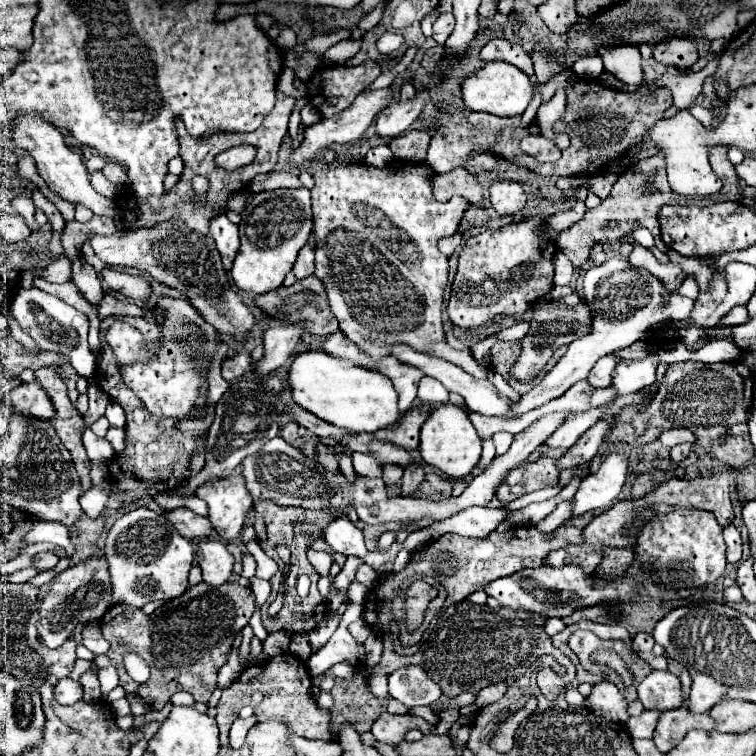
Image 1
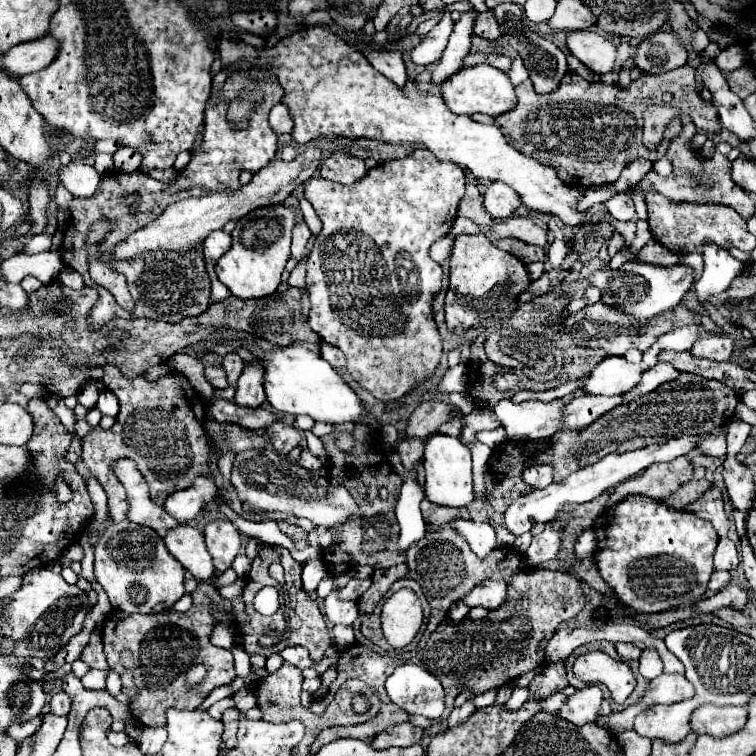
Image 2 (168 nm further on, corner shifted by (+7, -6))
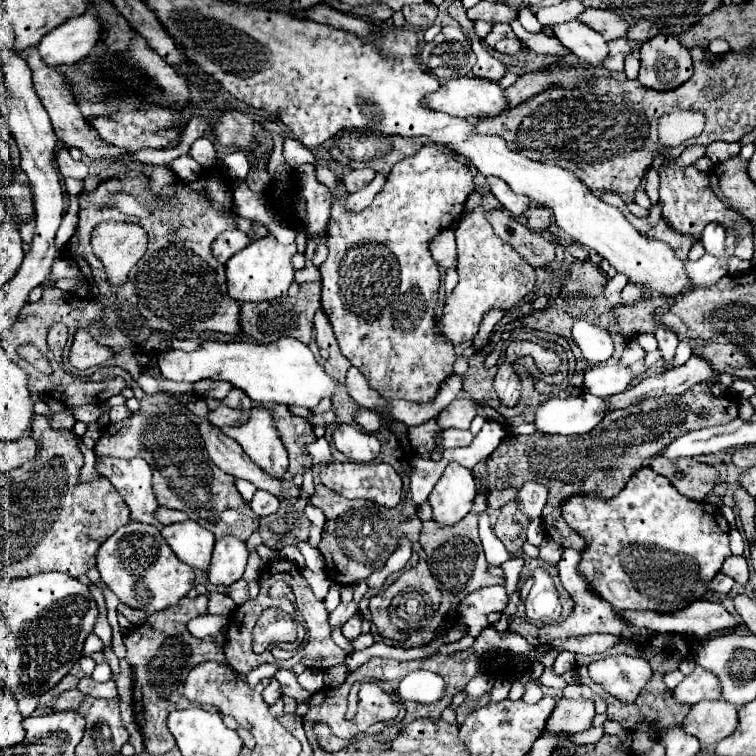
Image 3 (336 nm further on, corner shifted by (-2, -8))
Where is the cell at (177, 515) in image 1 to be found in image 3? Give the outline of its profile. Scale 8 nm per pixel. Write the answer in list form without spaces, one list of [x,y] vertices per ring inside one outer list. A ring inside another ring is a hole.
[[[97,458],[95,468],[119,490],[131,510],[133,522],[157,524],[155,508],[159,504],[155,504],[151,490],[151,468],[143,458]]]

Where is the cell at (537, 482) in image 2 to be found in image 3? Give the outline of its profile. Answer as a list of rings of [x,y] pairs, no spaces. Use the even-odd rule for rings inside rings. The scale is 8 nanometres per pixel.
[[[527,482],[517,494],[517,506],[525,516],[529,516],[529,520],[541,516],[545,500],[547,500],[547,488],[535,482]]]

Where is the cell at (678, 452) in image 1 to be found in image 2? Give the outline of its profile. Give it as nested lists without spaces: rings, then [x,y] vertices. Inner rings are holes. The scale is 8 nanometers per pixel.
[[[680,456],[672,462],[652,464],[640,476],[634,476],[619,484],[610,496],[605,509],[611,508],[628,495],[641,494],[654,498],[654,500],[664,498],[664,496],[676,492],[678,486],[682,486],[688,480],[692,480],[692,464],[684,456]]]

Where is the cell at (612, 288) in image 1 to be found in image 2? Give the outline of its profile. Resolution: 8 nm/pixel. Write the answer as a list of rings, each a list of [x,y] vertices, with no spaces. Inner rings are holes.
[[[626,262],[622,264],[618,270],[594,270],[588,278],[590,286],[598,288],[602,292],[600,302],[612,308],[620,308],[624,310],[628,316],[634,316],[638,322],[648,322],[668,310],[674,310],[678,306],[678,302],[682,300],[682,296],[686,294],[688,288],[692,288],[694,278],[692,278],[692,270],[688,266],[682,264],[674,264],[674,266],[650,266],[650,264],[632,264]]]

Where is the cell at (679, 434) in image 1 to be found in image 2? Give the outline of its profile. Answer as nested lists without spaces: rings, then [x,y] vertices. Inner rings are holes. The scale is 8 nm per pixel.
[[[718,434],[718,436],[710,436],[704,440],[700,440],[700,446],[696,446],[696,450],[704,456],[710,456],[710,458],[720,458],[726,454],[726,436]]]

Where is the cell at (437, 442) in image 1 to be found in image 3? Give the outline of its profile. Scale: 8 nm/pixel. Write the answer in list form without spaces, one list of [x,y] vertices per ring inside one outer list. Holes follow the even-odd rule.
[[[449,464],[445,476],[435,484],[427,502],[433,508],[433,520],[439,526],[453,526],[463,520],[475,500],[475,482],[471,470]]]

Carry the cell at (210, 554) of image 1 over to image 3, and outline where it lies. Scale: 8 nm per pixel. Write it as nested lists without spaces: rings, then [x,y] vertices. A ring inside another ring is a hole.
[[[185,520],[163,526],[161,536],[181,562],[201,570],[209,568],[215,536],[207,528],[203,528],[195,520]]]

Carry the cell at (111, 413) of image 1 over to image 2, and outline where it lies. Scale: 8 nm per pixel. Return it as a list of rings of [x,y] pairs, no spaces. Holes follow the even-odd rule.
[[[108,390],[100,392],[96,408],[102,412],[102,416],[116,418],[116,414],[118,414],[118,400],[114,400],[114,394],[108,394]]]

